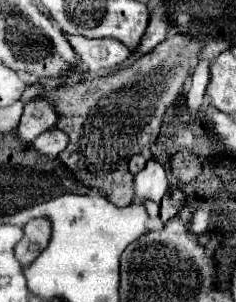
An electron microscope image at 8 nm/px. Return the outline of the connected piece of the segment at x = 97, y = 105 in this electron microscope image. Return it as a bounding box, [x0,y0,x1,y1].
[39,36,201,206]

